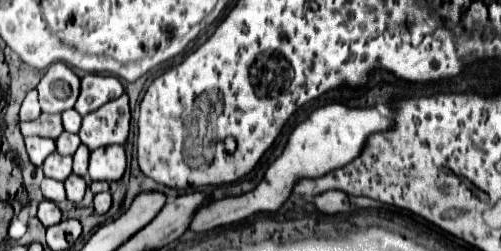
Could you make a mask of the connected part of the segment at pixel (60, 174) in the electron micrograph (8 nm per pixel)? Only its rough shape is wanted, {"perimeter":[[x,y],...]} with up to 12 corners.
{"perimeter":[[53,152],[43,162],[45,176],[67,180],[73,158]]}

